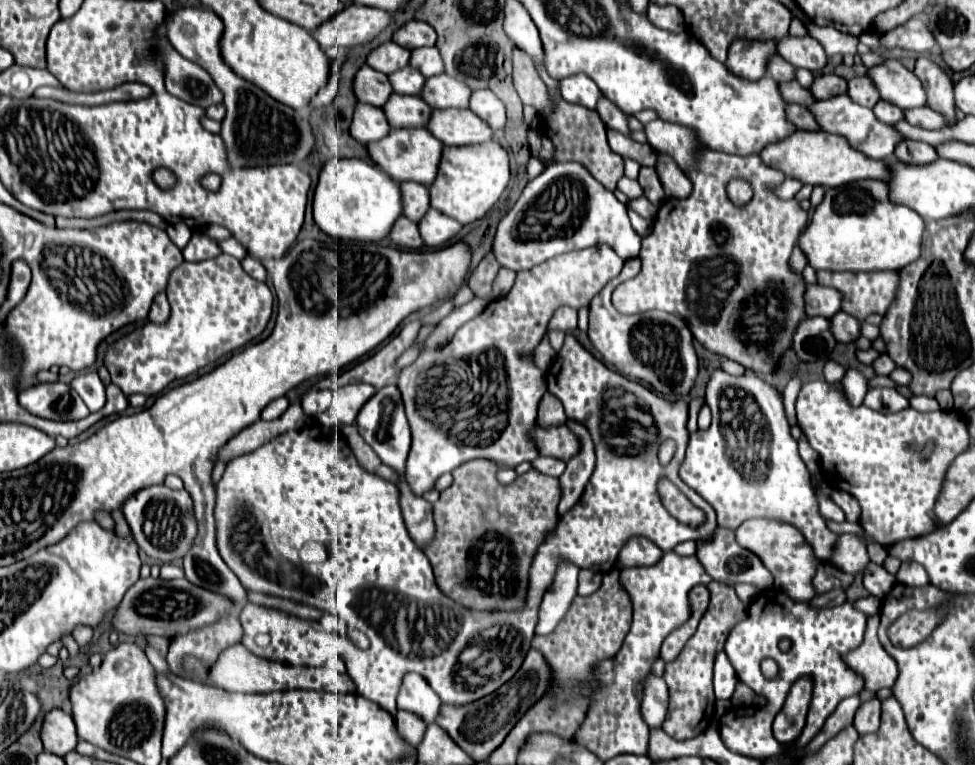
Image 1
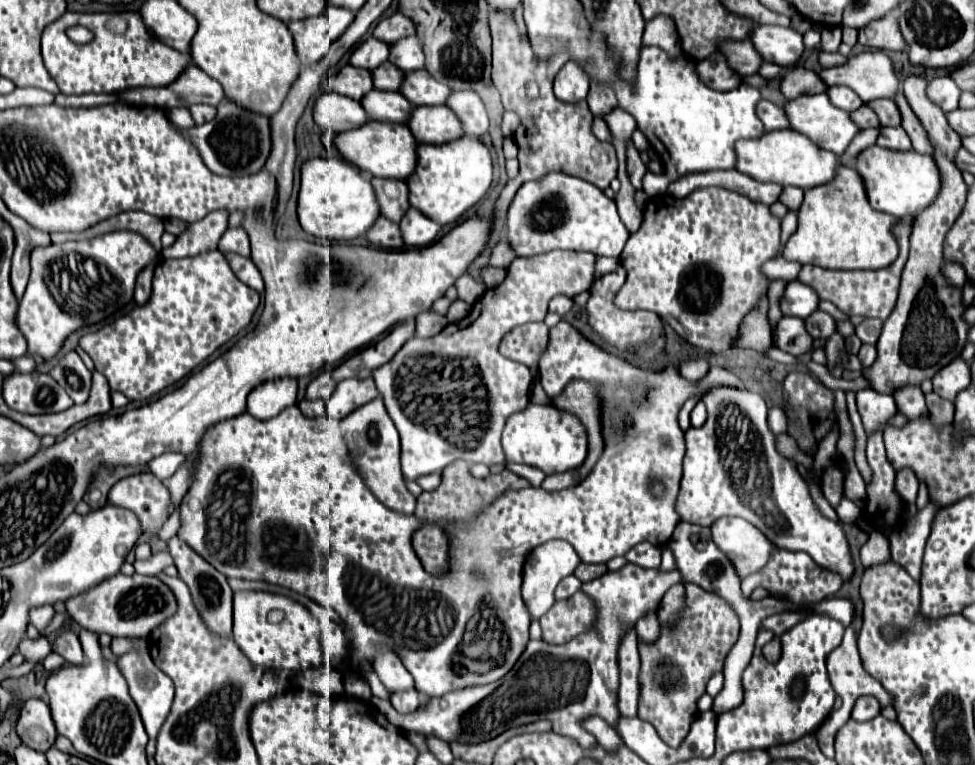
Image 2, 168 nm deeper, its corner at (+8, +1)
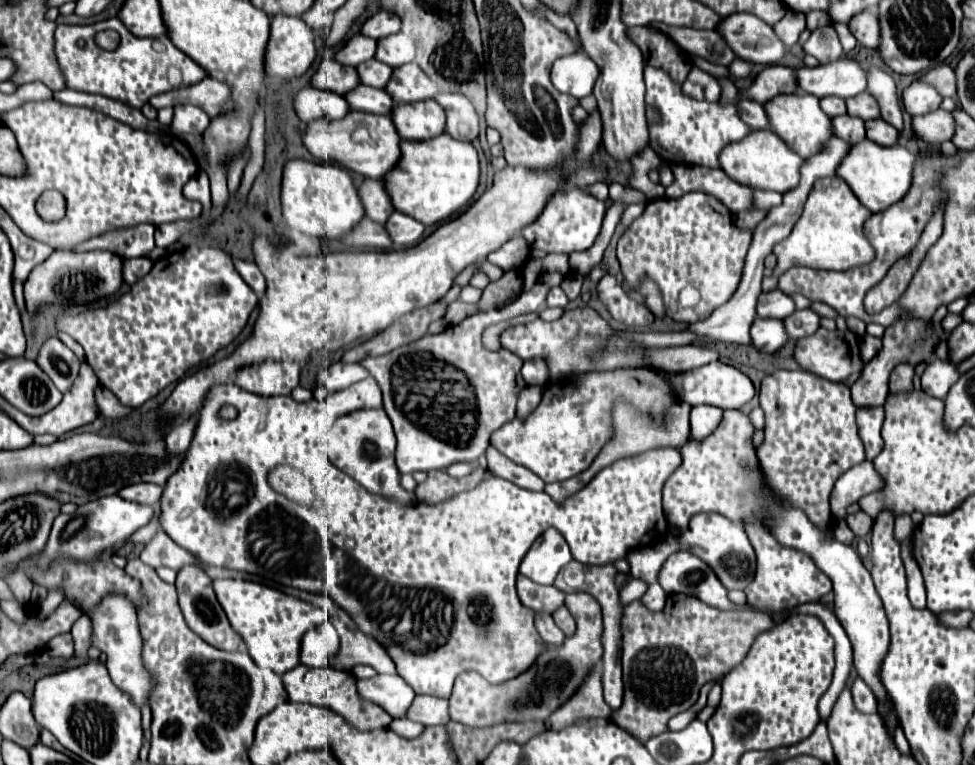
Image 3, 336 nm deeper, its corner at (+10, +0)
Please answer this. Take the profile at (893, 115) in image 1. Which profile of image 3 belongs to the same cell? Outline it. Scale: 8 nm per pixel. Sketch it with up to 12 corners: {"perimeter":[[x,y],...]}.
{"perimeter":[[852,115],[834,117],[834,137],[858,143],[866,139],[864,121]]}

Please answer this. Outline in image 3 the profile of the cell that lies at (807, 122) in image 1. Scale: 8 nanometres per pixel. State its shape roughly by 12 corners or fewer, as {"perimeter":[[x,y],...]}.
{"perimeter":[[742,99],[738,115],[752,129],[768,129],[766,111]]}

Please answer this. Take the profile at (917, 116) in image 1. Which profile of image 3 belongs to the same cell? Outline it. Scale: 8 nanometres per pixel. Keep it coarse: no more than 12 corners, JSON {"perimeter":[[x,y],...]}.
{"perimeter":[[868,93],[846,99],[846,113],[860,119],[880,117],[878,103]]}

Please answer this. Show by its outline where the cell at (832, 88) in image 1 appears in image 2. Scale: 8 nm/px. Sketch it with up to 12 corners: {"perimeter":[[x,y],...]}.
{"perimeter":[[790,68],[780,88],[788,100],[822,94],[828,86],[816,72]]}

